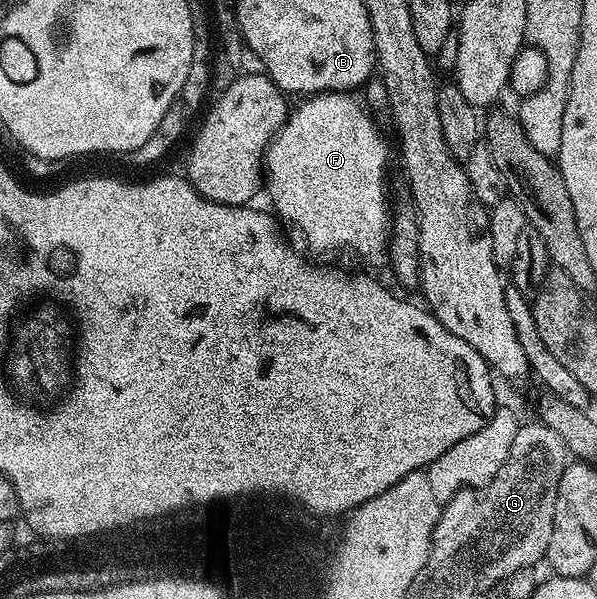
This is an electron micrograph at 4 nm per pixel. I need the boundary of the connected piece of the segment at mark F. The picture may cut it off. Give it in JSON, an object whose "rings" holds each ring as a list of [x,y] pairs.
{"rings":[[[318,92],[310,95],[301,105],[294,107],[290,111],[284,126],[277,131],[273,137],[273,142],[269,146],[269,151],[265,153],[263,161],[263,172],[267,177],[267,192],[269,188],[269,200],[273,203],[272,211],[276,219],[282,225],[290,224],[293,228],[301,231],[301,236],[305,239],[305,244],[317,256],[329,256],[332,252],[354,252],[361,260],[366,260],[369,264],[377,264],[384,261],[389,247],[389,225],[391,223],[391,204],[385,201],[385,163],[389,160],[389,148],[385,145],[385,140],[381,137],[381,132],[377,129],[375,121],[369,117],[369,112],[356,100],[356,95],[349,92]]]}

